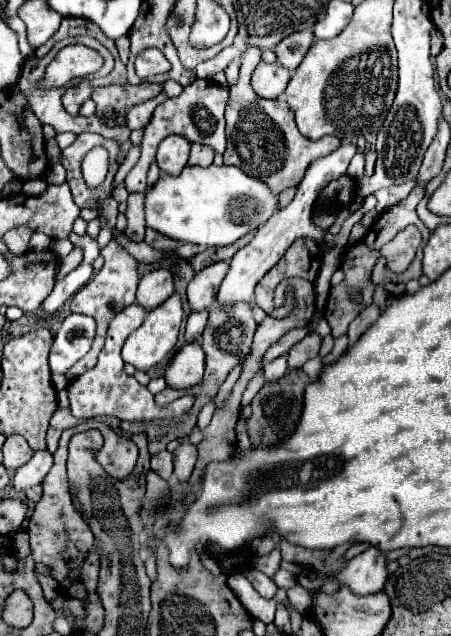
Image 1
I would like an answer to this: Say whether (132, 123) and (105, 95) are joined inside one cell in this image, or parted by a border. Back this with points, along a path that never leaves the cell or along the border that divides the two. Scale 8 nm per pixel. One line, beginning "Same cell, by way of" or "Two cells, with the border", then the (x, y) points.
Two cells, with the border (126, 125), (125, 115), (127, 115), (127, 109), (129, 107), (154, 99)

